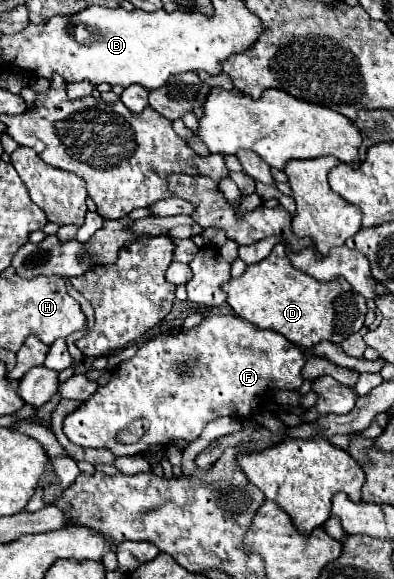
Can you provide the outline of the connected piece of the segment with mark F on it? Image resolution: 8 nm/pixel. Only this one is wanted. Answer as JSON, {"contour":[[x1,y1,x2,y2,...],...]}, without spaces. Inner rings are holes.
{"contour":[[212,315,212,317,208,317,208,319,204,319,198,327,194,327,192,331,178,331,178,333,172,333,172,335,158,335,158,337,154,337,154,339,150,339,132,359,128,359,128,361,122,361,114,371,114,375,112,375,112,379,110,379,110,383,108,385,104,385,104,387,98,387,98,391,88,399,88,401,84,401,76,411,72,411,70,415,66,415,66,419,64,419,64,435,74,443,74,445,80,445,80,447,94,447,94,449,98,449,98,447,104,447,104,449,108,449,108,451,112,451,116,457,120,457,120,455,138,455,138,453,142,453,144,449,148,449,150,445,170,445,172,441,176,441,176,439,186,439,186,441,196,441,198,437,200,437,200,431,204,429,204,425,206,423,210,423,210,421,214,421,216,417,222,417,222,415,228,415,228,417,236,417,236,415,240,415,240,419,248,419,250,415,252,415,252,411,254,409,260,409,260,401,262,401,262,397,264,397,264,393,268,393,268,391,274,391,274,389,298,389,300,385,302,385,302,367,304,367,304,363,306,363,306,355,296,347,296,345,292,345,286,337,282,337,282,335,278,335,278,333,274,333,274,331,262,331,262,329,258,329,258,327,254,327,252,323,246,323,246,319,240,319,240,317,236,317,236,315],[138,417,144,417,144,419,148,419,150,421,150,429,146,431,146,435,138,441,138,443,132,443,132,445,120,445,120,443,116,443,116,433,120,431,120,429,124,429,126,425,130,425,134,419,138,419]]}

